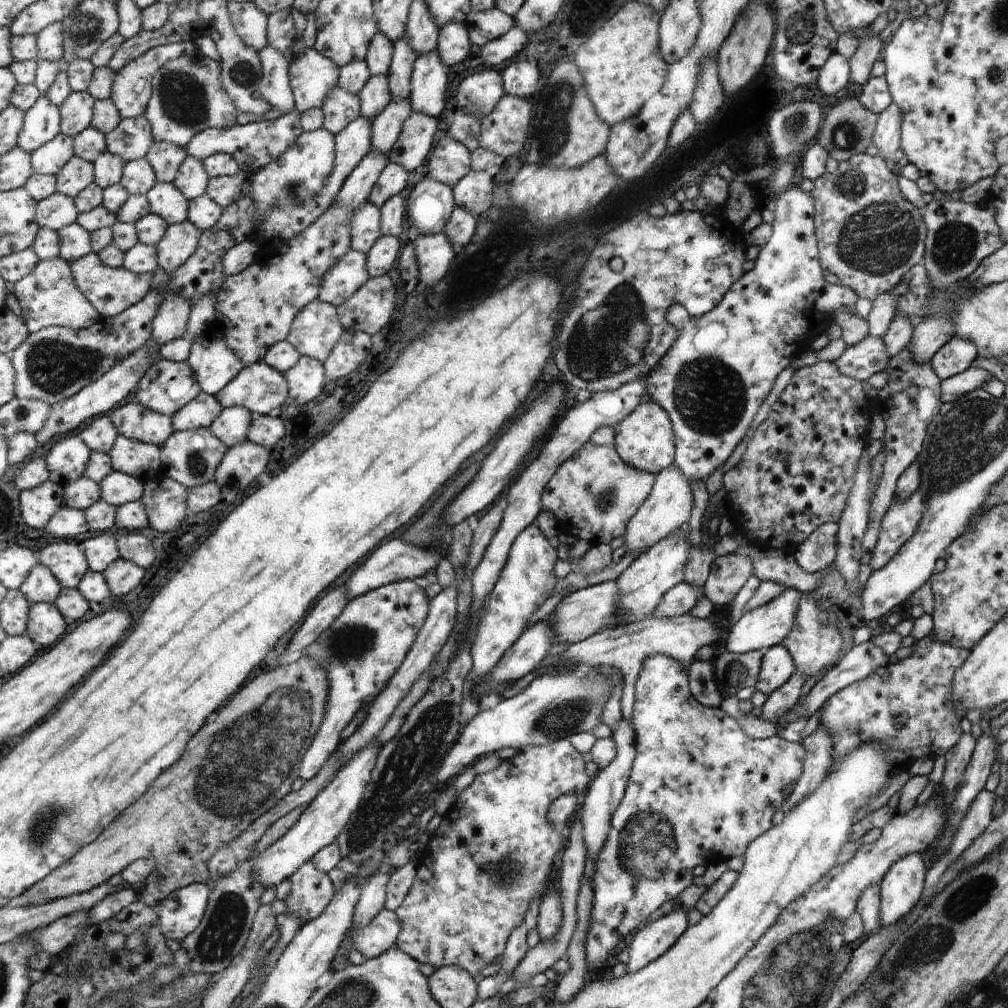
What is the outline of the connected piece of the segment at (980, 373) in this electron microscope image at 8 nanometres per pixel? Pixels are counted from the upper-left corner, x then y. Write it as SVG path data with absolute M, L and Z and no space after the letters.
M969 367L964 372L946 380L940 384L940 400L942 403L954 402L961 396L970 394L976 388L983 388L992 374L980 367Z

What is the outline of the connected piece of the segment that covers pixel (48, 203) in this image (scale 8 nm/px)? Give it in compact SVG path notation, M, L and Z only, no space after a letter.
M62 192L54 193L52 197L38 203L37 221L42 227L61 231L78 223L80 216L77 199Z

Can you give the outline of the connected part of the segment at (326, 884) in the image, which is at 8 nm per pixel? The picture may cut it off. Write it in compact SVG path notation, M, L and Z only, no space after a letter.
M312 860L289 879L292 886L285 899L287 912L298 916L303 925L308 920L321 917L332 904L335 892L328 873L318 870Z

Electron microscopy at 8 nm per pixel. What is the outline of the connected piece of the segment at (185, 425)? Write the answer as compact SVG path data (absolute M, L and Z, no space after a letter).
M203 391L196 401L192 401L174 416L175 428L178 431L211 428L224 409L225 406L216 396Z

